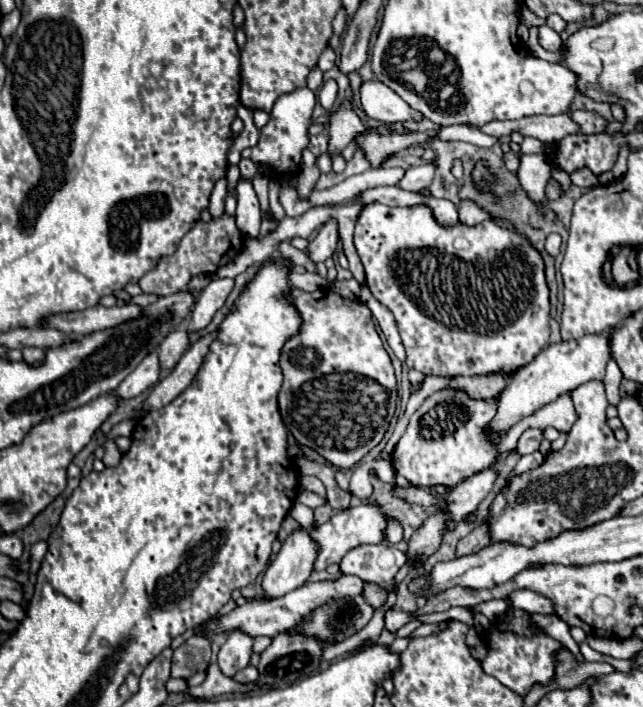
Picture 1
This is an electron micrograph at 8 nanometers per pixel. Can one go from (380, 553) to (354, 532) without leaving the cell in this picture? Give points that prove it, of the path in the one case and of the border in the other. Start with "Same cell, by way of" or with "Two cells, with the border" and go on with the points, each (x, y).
Two cells, with the border (339, 563), (352, 548), (386, 542)

